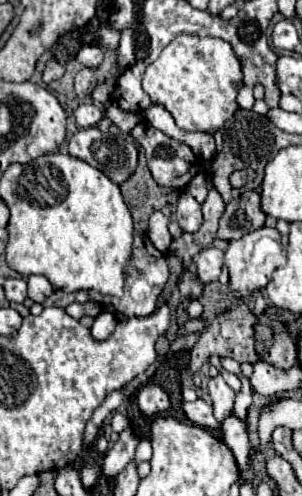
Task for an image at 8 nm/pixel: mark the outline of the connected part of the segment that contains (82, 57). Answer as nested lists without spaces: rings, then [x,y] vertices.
[[[97,44],[84,45],[76,55],[76,59],[84,65],[84,67],[90,67],[90,69],[96,69],[102,59],[104,59],[104,53]]]

